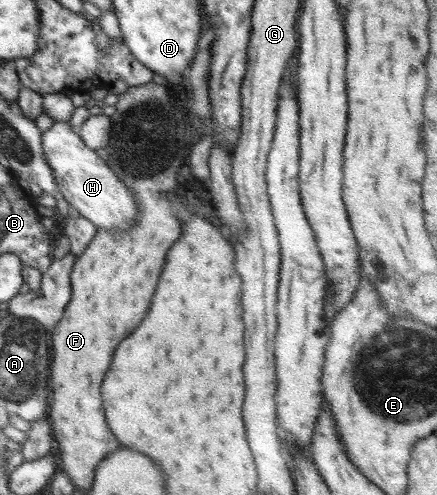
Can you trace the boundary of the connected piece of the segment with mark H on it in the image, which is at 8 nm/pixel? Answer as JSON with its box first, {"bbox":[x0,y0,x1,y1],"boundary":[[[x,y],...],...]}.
{"bbox":[40,121,139,231],"boundary":[[[55,121],[47,131],[42,132],[40,139],[45,162],[67,203],[99,228],[126,231],[129,226],[133,226],[135,216],[139,214],[139,207],[131,189],[127,189],[117,180],[114,172],[95,150],[83,144],[79,135],[73,133],[69,122]]]}

